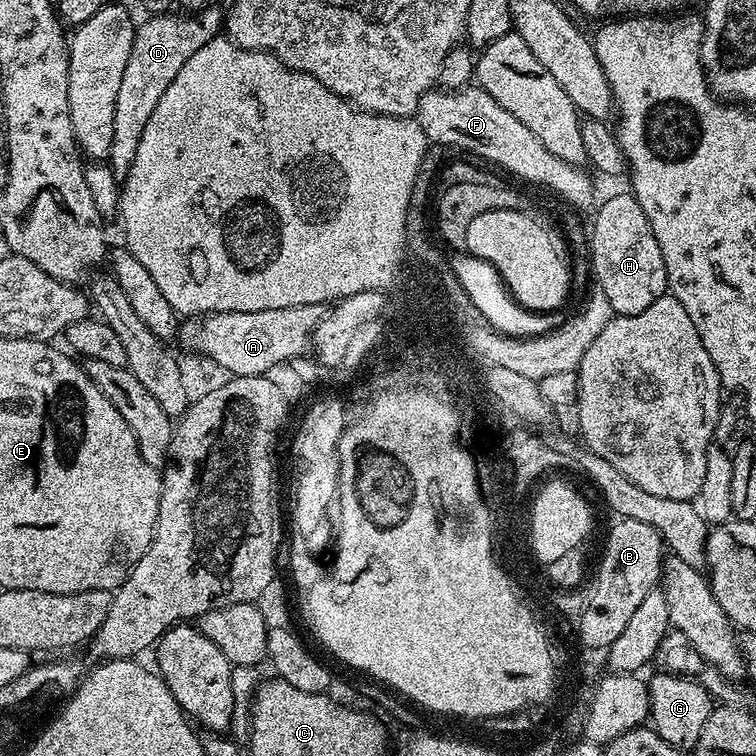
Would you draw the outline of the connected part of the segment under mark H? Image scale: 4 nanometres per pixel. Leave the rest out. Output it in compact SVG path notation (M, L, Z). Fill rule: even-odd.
M627 191L612 196L596 212L596 221L590 224L590 272L594 277L595 287L610 301L613 313L618 316L642 314L660 296L668 292L668 275L662 250L658 250L658 238L650 230L642 206L638 206L636 197Z

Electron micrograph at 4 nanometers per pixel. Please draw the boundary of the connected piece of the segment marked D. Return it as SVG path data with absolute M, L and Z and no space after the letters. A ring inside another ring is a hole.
M215 6L201 8L195 14L152 14L148 20L139 21L134 34L134 46L130 46L130 62L126 62L126 70L122 74L122 83L118 86L118 102L114 110L114 146L110 146L110 154L106 163L112 168L117 178L127 176L134 162L134 154L138 154L138 142L142 138L142 130L146 130L146 122L150 122L150 114L154 114L154 106L162 99L162 94L178 78L178 70L186 66L186 61L206 42L217 39L226 24L226 16Z

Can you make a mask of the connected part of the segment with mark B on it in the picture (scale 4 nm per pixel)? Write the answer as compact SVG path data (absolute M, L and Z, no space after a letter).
M637 520L615 521L617 524L608 532L608 541L604 544L604 553L600 556L600 565L596 568L596 581L592 584L592 593L588 596L588 605L579 613L580 644L585 648L606 650L630 626L630 617L646 594L657 591L662 580L662 565L666 549L661 541L660 532L654 526Z

